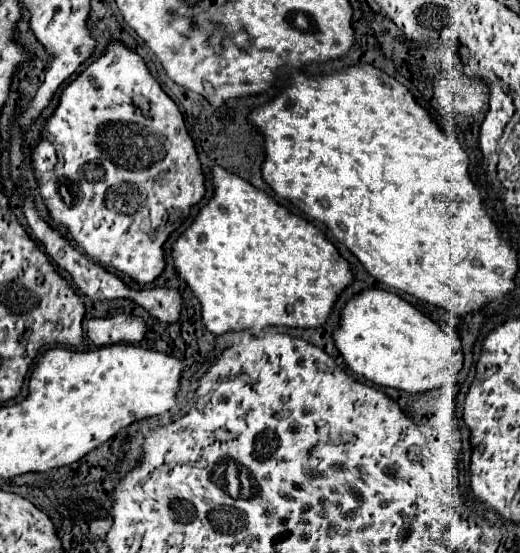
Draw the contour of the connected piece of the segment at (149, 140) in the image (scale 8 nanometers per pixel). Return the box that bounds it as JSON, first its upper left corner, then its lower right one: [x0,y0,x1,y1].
[29,40,205,284]

